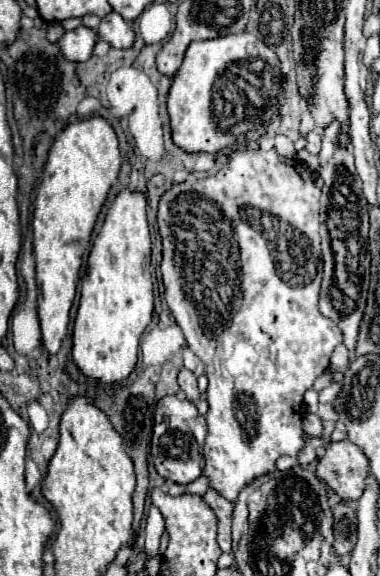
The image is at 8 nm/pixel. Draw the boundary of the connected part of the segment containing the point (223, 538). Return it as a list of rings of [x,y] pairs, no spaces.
[[[209,489],[203,495],[203,501],[207,505],[211,505],[211,509],[217,515],[217,545],[223,553],[231,553],[231,513],[233,513],[233,505],[223,499],[219,493],[215,493],[213,489]]]

